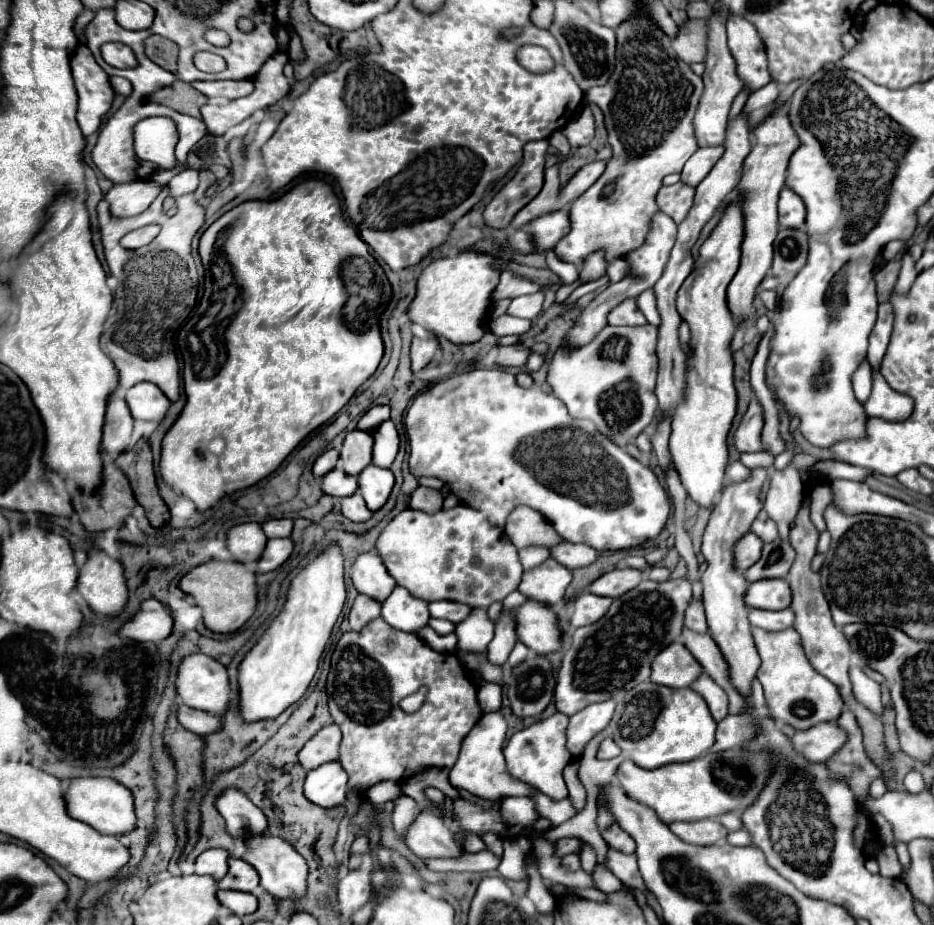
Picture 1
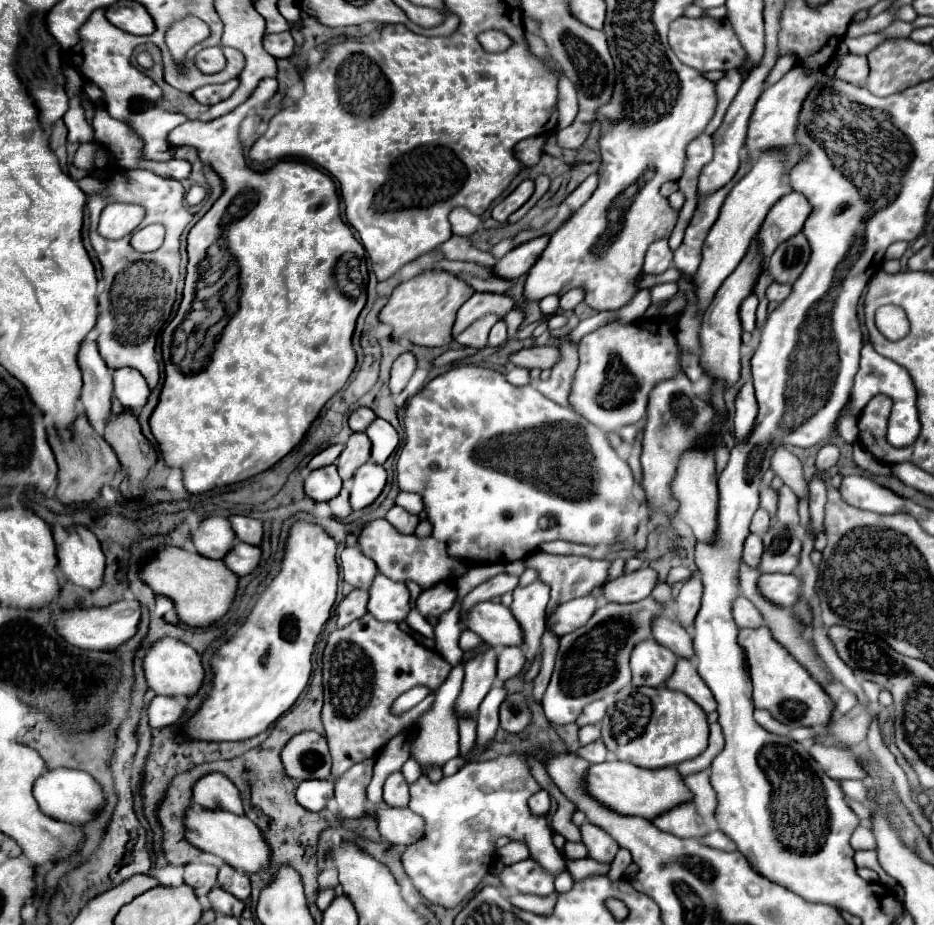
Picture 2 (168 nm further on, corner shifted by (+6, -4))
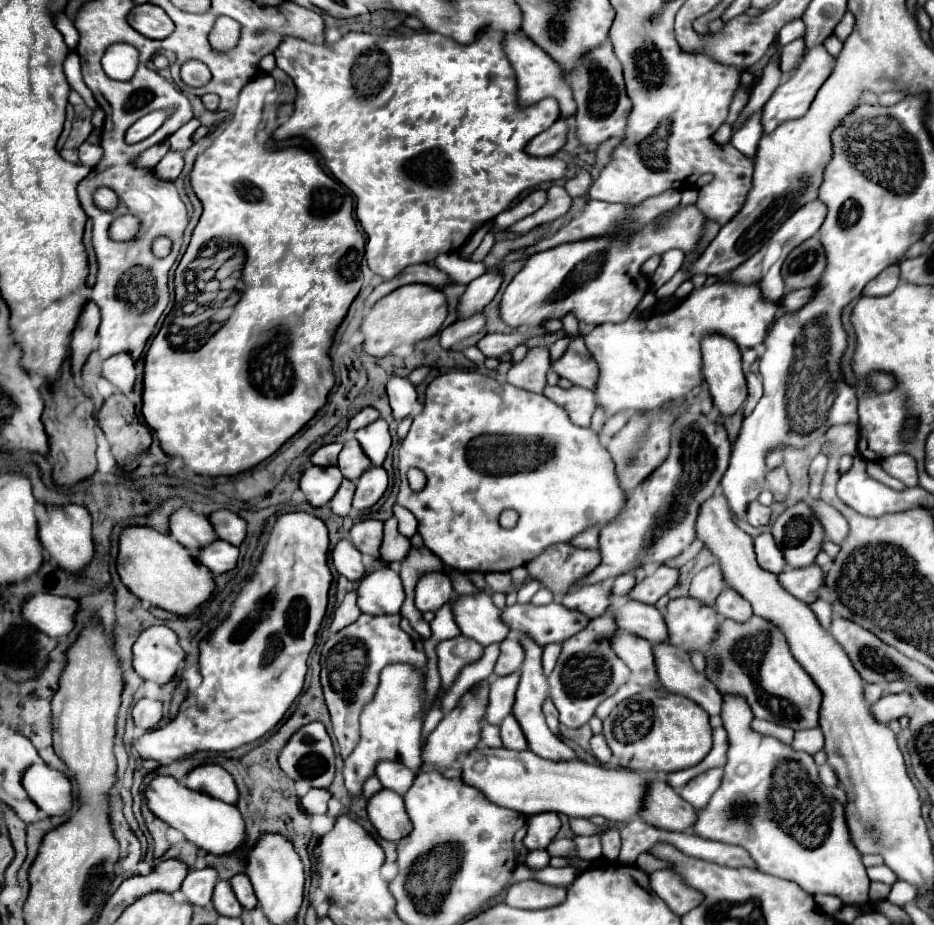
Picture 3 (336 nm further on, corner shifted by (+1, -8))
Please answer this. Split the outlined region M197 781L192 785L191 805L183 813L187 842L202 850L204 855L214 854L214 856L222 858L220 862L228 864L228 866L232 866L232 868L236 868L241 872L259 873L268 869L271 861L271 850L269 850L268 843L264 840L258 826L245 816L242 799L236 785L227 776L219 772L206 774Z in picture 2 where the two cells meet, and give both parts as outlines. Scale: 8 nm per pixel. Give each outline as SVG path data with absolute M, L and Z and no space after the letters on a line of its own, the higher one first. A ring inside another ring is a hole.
M212 772L197 781L192 785L191 805L208 810L228 810L236 815L245 815L240 793L227 776Z
M190 805L183 814L187 842L202 850L204 855L214 854L222 858L220 862L244 873L259 873L268 869L271 850L258 826L245 815L236 815L222 809L208 810L193 805Z

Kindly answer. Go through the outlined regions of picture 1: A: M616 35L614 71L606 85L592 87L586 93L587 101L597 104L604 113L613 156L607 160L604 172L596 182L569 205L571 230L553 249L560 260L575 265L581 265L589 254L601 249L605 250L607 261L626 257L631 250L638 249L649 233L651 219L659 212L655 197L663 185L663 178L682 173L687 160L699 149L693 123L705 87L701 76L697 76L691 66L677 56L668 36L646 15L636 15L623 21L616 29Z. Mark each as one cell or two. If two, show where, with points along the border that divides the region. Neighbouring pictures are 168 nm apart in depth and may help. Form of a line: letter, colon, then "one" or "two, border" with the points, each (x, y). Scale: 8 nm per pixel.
A: one

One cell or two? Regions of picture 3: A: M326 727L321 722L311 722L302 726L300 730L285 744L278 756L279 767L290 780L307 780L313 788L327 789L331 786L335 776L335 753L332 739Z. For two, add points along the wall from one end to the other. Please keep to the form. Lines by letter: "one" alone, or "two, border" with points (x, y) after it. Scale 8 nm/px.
A: one

